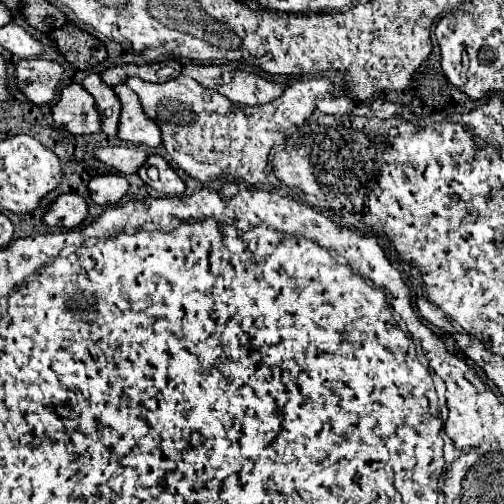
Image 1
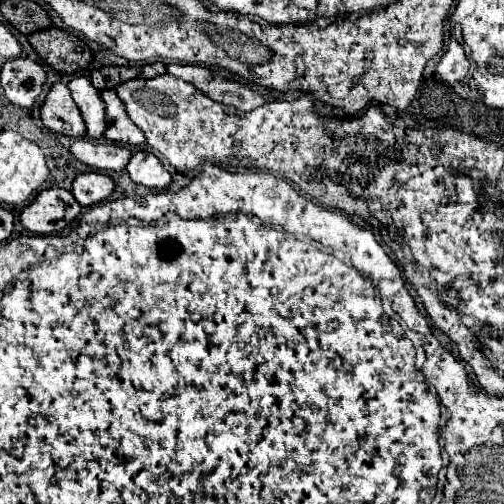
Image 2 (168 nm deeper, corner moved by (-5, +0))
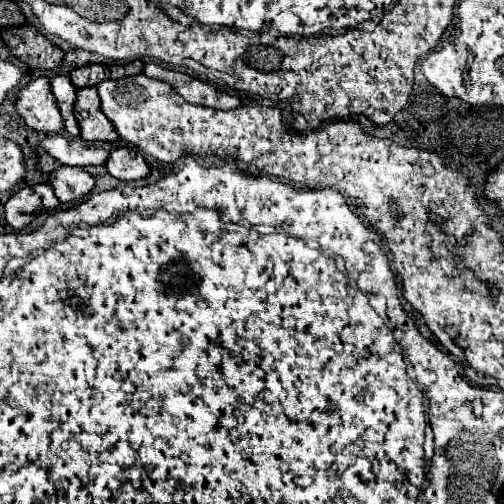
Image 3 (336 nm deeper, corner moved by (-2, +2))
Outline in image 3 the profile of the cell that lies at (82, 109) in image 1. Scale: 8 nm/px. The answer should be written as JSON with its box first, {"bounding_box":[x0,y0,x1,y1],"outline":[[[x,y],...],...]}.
{"bounding_box":[14,76,62,134],"outline":[[[46,76],[24,86],[16,94],[14,106],[30,128],[46,134],[62,132],[62,116],[58,116],[58,108],[54,108],[54,96],[50,96],[50,82]]]}

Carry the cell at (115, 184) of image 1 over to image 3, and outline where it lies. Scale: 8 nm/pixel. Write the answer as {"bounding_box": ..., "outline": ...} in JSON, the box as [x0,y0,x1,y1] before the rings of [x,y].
{"bounding_box":[48,166,94,202],"outline":[[[60,166],[58,170],[50,172],[48,182],[60,202],[80,200],[94,188],[94,178],[82,168],[74,166]]]}

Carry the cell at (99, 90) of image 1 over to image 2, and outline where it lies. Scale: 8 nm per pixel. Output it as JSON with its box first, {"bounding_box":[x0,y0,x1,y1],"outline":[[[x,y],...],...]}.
{"bounding_box":[69,76,107,138],"outline":[[[87,76],[73,78],[69,82],[69,90],[87,122],[87,138],[103,138],[107,128],[107,116],[101,90],[97,90]]]}

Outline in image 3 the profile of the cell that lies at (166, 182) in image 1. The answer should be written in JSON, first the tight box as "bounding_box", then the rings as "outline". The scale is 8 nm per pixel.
{"bounding_box":[106,148,150,180],"outline":[[[116,148],[106,160],[106,170],[118,180],[138,180],[150,174],[146,160],[134,148]]]}

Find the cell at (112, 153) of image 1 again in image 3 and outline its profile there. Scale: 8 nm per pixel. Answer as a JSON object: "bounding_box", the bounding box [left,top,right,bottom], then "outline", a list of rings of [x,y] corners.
{"bounding_box":[40,134,108,166],"outline":[[[54,134],[54,136],[46,136],[40,146],[52,156],[56,158],[60,164],[66,166],[98,166],[106,162],[108,150],[98,148],[98,146],[86,146],[82,140],[74,140],[70,136],[64,134]]]}

